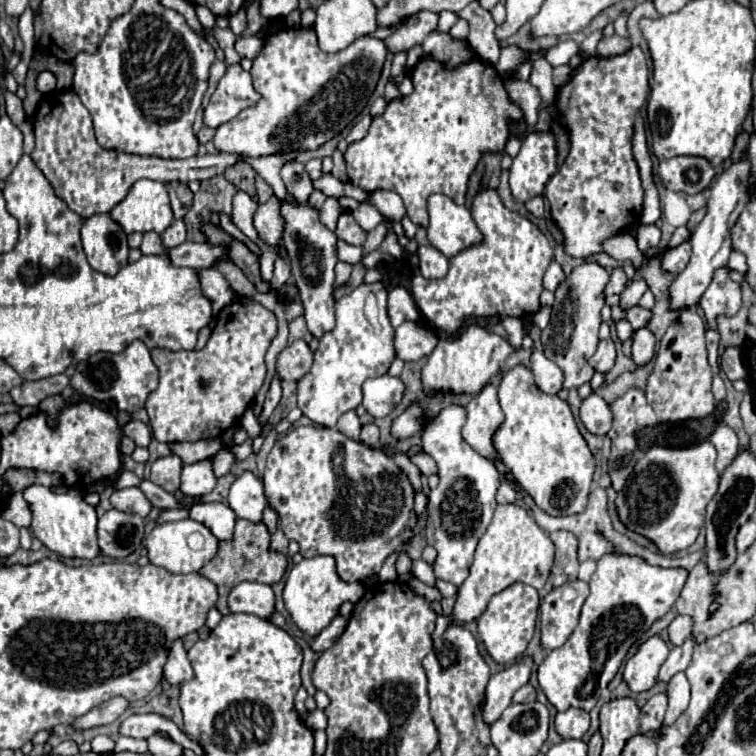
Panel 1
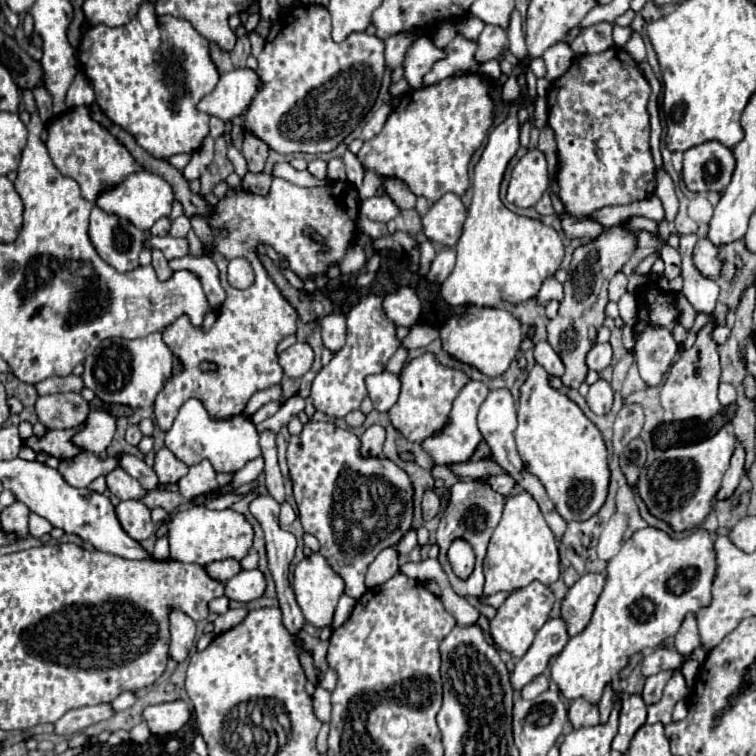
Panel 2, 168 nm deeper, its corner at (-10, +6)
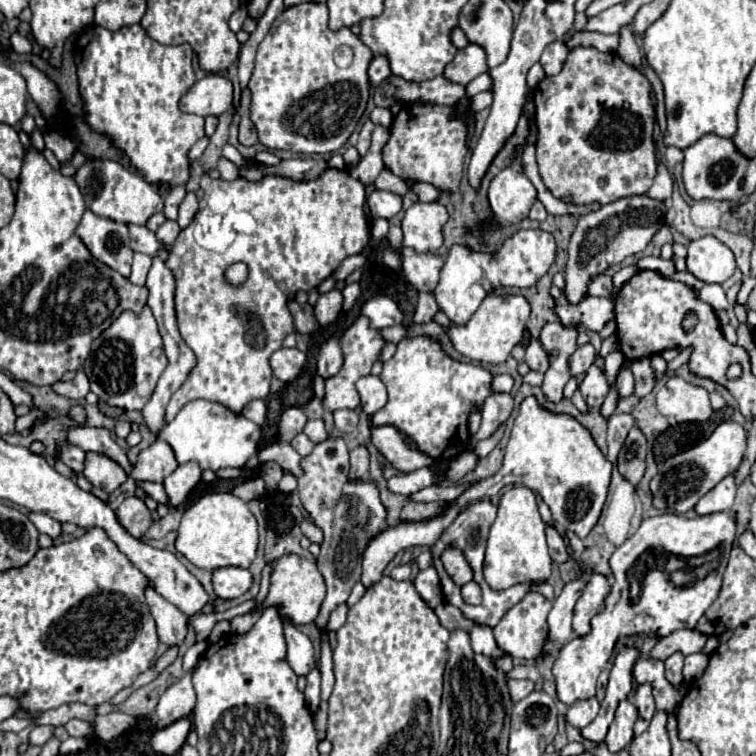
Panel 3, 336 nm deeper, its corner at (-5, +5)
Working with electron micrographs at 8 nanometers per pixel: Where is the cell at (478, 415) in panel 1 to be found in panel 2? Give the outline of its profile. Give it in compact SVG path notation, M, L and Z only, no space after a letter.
M502 388L502 390L492 390L492 392L488 394L488 398L482 402L480 412L478 412L478 428L480 428L484 440L486 440L488 448L490 448L490 458L492 458L496 464L500 464L500 468L502 468L504 472L508 472L508 474L516 480L518 486L522 486L526 492L532 494L532 498L538 502L538 506L540 506L542 514L544 514L548 526L552 528L552 532L554 532L556 538L560 540L562 534L564 534L564 530L566 530L566 520L562 520L562 516L556 512L554 504L552 504L550 498L546 496L546 490L544 490L542 482L524 468L524 462L520 460L520 456L518 456L518 452L516 452L516 444L514 444L516 406L514 406L512 394L510 394L506 388Z

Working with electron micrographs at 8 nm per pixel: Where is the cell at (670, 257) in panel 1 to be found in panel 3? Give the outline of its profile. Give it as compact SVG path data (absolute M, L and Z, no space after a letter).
M701 237L689 243L687 269L707 283L723 283L735 271L735 255L717 237Z

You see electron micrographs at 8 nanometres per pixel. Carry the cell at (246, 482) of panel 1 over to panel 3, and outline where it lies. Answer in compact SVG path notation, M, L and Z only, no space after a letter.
M283 619L285 641L287 641L287 661L297 675L307 675L315 669L315 653L309 637L301 633L289 619Z

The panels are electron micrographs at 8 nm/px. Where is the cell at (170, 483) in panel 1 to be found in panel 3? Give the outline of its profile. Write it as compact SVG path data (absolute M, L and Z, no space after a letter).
M157 439L151 447L143 449L137 457L137 463L133 465L131 477L135 481L155 481L163 483L163 479L173 473L179 467L175 453L169 443Z

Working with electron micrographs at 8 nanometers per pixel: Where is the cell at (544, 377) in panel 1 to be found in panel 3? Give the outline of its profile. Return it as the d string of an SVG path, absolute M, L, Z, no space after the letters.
M531 341L525 349L525 363L531 367L531 369L537 369L541 373L545 373L545 369L549 369L549 357L545 353L545 349L541 347L539 341Z

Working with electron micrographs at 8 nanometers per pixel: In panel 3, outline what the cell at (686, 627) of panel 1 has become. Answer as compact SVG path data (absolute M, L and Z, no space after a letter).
M679 629L679 631L673 631L671 635L659 639L657 645L651 649L649 657L665 661L675 651L681 651L683 655L701 653L703 647L705 647L705 643L707 643L707 639L709 639L709 635L699 633L695 629Z

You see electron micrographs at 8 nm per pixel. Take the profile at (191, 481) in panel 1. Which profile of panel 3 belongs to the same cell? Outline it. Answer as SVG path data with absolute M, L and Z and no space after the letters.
M191 461L191 463L185 463L185 465L179 465L171 475L165 477L163 481L163 487L165 487L165 493L167 493L167 507L177 507L181 505L187 495L191 493L191 489L201 481L201 467Z

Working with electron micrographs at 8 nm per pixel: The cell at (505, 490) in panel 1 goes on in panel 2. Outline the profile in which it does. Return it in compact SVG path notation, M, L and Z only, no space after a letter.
M498 474L498 476L492 476L490 478L490 486L496 490L496 492L500 492L502 496L510 496L512 494L512 488L514 488L514 478L512 476L508 476L508 474Z

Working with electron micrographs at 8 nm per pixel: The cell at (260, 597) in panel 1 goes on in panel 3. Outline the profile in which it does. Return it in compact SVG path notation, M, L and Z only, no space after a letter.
M215 569L213 571L213 589L219 599L237 599L251 587L251 573L249 569Z

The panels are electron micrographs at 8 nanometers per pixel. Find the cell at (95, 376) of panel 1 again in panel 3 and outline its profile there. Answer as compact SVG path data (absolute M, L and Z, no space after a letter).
M145 305L141 313L123 311L113 325L93 341L91 355L83 365L91 381L91 391L105 403L125 411L141 411L145 407L165 367L167 355L163 349L163 339L149 305Z

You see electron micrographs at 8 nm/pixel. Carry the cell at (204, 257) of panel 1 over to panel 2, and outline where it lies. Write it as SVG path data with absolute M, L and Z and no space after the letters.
M150 236L146 240L146 246L162 250L162 254L172 260L172 258L182 258L188 254L188 240L186 238L174 238L174 236Z

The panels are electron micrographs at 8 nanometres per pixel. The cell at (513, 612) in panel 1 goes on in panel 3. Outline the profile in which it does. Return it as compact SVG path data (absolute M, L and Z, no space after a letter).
M531 591L519 601L509 613L501 619L497 629L493 629L493 635L497 639L497 645L507 651L511 657L521 657L521 659L539 659L543 655L543 645L549 635L547 627L547 613L551 611L551 601L547 601L543 595Z

